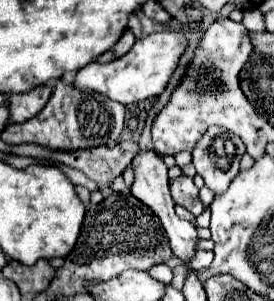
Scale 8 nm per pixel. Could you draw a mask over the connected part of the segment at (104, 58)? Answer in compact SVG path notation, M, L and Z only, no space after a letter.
M127 29L127 31L125 31L125 35L119 39L119 43L117 43L111 51L103 53L101 57L97 57L97 61L99 61L99 63L109 63L109 61L113 61L113 59L121 57L121 55L125 55L125 53L133 47L133 43L135 43L135 37L133 37L131 29Z

